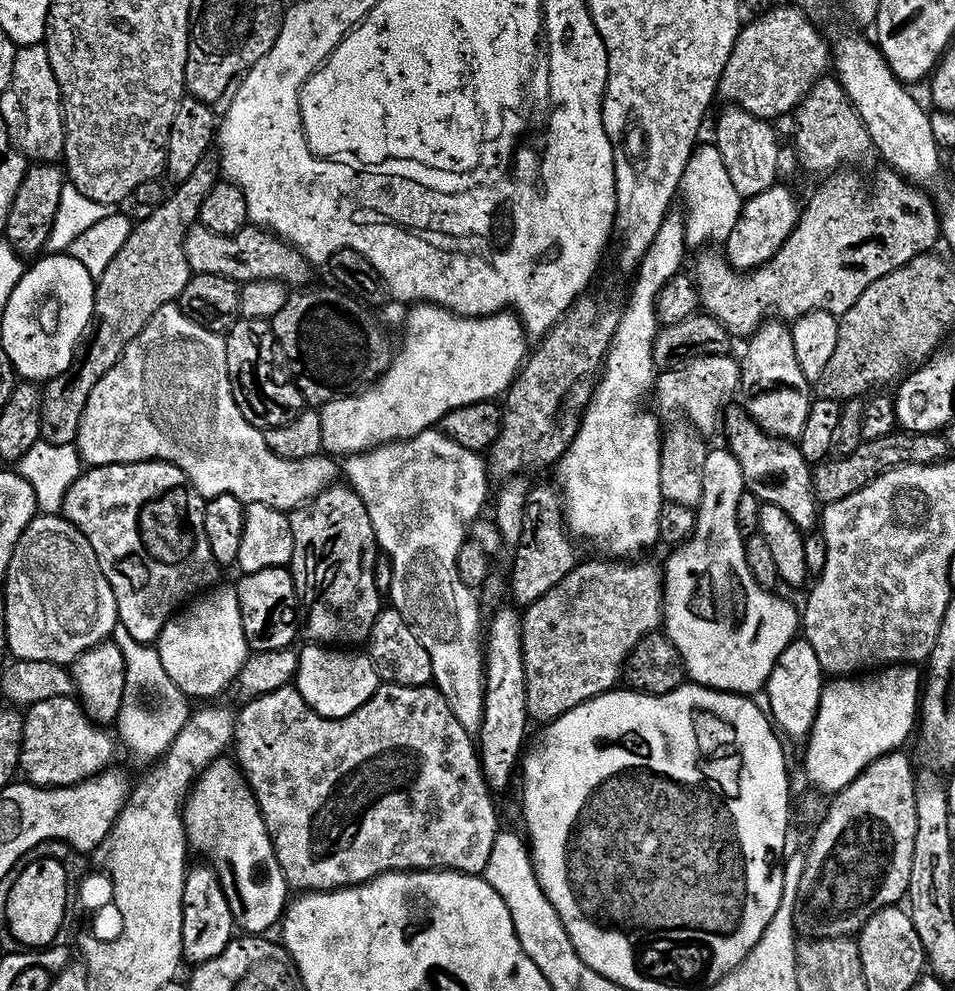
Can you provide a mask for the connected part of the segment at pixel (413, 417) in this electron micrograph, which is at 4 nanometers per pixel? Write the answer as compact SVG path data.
M423 302L417 303L415 306L409 308L412 309L409 310L408 321L404 324L404 349L402 349L401 352L399 349L398 355L392 361L392 367L383 373L375 384L351 396L341 396L339 400L332 400L319 409L320 417L322 418L324 447L333 457L347 458L362 452L368 452L372 448L379 448L382 444L392 444L395 440L409 440L412 436L417 436L423 432L435 429L437 425L446 418L446 414L450 414L462 406L495 401L507 393L508 389L512 386L512 381L519 376L520 369L523 368L526 363L526 357L530 352L530 344L528 348L527 342L529 343L529 341L526 339L524 326L515 315L457 316L455 312L448 312L445 308L437 306L437 304L425 304Z

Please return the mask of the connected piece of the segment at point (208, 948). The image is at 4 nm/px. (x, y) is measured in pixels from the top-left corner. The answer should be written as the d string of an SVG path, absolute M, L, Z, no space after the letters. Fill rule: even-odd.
M193 867L188 873L188 881L184 887L184 921L182 922L182 946L184 947L185 961L192 966L209 964L214 958L218 958L232 945L234 939L234 921L232 911L228 905L228 899L224 893L224 887L220 884L219 875L211 867Z

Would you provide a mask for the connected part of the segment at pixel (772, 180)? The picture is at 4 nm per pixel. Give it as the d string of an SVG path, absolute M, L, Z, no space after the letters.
M739 106L729 107L729 112L716 124L714 146L730 170L730 178L742 198L751 198L777 187L776 175L780 172L780 148L776 145L776 132L767 120L751 116Z

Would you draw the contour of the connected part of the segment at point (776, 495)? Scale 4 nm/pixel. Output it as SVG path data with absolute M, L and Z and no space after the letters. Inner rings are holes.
M736 407L723 417L722 432L728 435L728 451L738 458L742 466L747 491L754 493L763 503L778 506L778 510L786 510L794 526L798 526L805 534L811 533L818 524L818 501L812 489L812 468L808 461L800 455L795 443L768 435L743 407Z

